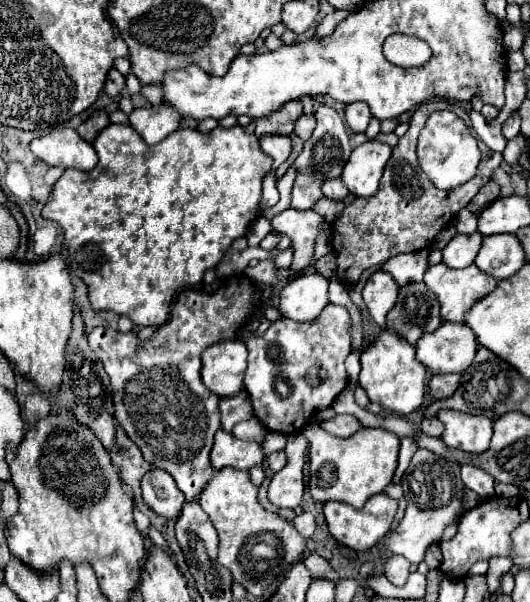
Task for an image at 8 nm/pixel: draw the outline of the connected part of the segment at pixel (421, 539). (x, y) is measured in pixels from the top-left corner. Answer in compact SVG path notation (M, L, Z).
M418 449L406 473L402 475L400 485L404 487L404 499L408 503L408 509L400 525L378 543L378 551L380 553L390 551L392 555L402 555L410 563L418 565L424 559L426 547L438 543L444 527L454 519L458 519L460 515L464 495L464 485L460 481L460 465L436 457L428 449Z

